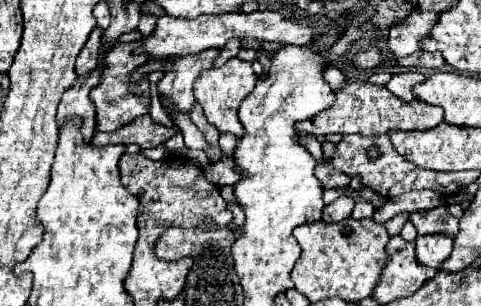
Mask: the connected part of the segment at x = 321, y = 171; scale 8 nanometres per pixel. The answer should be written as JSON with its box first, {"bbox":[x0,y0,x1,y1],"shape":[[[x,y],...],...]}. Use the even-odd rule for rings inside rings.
{"bbox":[315,162,351,188],"shape":[[[321,162],[315,166],[315,176],[323,188],[347,188],[349,180],[351,180],[347,174],[335,172],[333,166],[327,162]]]}

